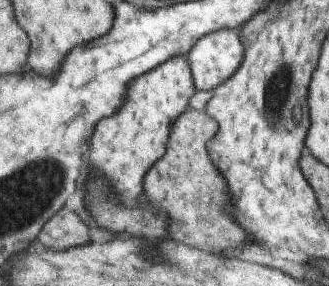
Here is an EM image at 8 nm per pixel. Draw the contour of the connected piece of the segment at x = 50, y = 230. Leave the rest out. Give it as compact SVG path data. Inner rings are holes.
M62 211L62 213L56 213L50 221L46 221L38 243L50 249L88 245L90 227L88 223L84 223L84 219L76 211L74 213Z

